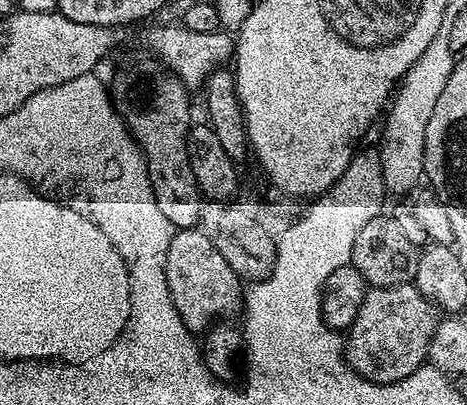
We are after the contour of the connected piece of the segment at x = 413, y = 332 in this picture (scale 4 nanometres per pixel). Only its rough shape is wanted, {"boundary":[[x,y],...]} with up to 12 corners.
{"boundary":[[411,282],[372,286],[345,334],[371,382],[428,361],[441,311]]}

